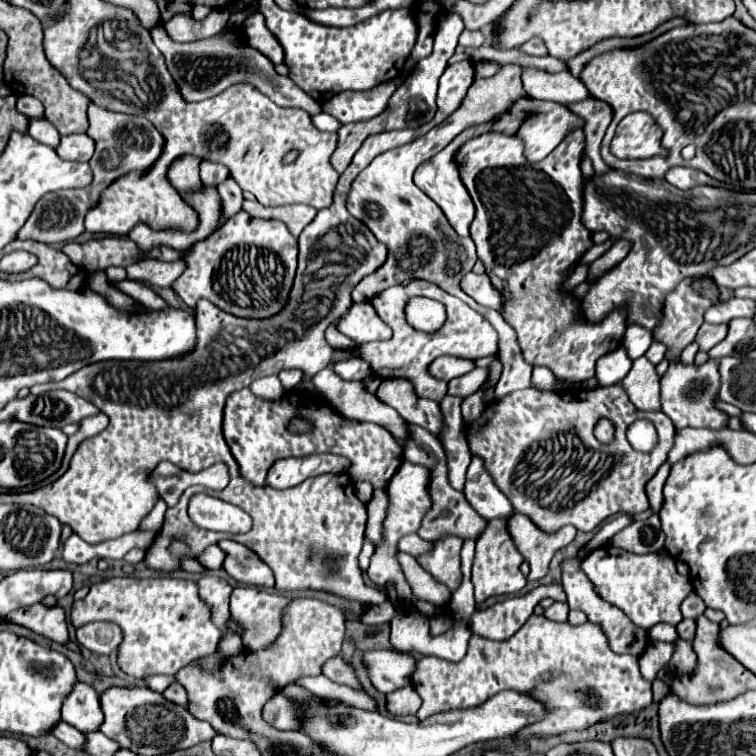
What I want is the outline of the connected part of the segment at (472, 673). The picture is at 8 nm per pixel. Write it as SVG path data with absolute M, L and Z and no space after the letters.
M531 614L529 620L509 640L503 642L473 634L469 640L469 652L461 662L447 662L437 656L423 656L415 668L415 676L411 676L411 682L423 700L421 708L417 710L419 720L447 710L481 706L485 700L489 700L489 696L503 690L517 690L521 694L533 696L533 700L543 704L545 718L527 726L527 730L519 730L511 738L551 738L563 732L589 728L597 722L611 720L617 714L635 712L651 704L651 684L643 680L637 658L615 654L609 648L607 634L599 624L585 622L581 626L573 626L569 622L553 622L537 614Z

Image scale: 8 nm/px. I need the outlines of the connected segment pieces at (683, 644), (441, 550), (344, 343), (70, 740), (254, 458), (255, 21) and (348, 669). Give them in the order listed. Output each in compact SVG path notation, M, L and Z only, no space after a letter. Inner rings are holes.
M687 640L675 642L675 652L673 652L669 666L675 674L689 674L697 666L697 654L693 652L691 642L687 642Z
M445 536L435 542L433 552L419 556L417 560L435 580L447 584L449 590L455 590L461 580L461 570L459 570L461 546L463 546L463 538Z
M339 318L327 328L327 332L325 332L327 342L329 342L333 348L341 348L341 350L345 350L345 348L353 348L355 342L351 342L349 338L345 338L345 336L337 330L337 322L339 322Z
M57 724L57 728L53 728L53 734L63 742L67 744L69 748L75 748L75 750L83 750L85 744L87 744L87 738L83 732L79 732L77 728L69 726L69 724Z
M249 388L237 390L227 398L225 416L223 416L223 436L231 448L233 458L239 464L241 476L251 484L265 484L265 476L269 466L287 456L311 456L311 454L337 454L351 460L351 480L353 482L369 482L375 490L387 488L389 480L397 472L403 462L403 450L397 446L397 438L379 424L373 422L343 422L341 416L325 402L317 404L317 400L309 400L307 396L285 396L279 402L265 402L255 398ZM295 414L311 418L317 428L307 434L293 434L285 428L287 420Z
M251 16L243 22L243 32L247 36L247 42L257 48L259 52L263 52L265 56L269 56L269 60L273 60L273 64L281 64L285 58L285 52L281 50L279 40L269 32L269 28L265 26L265 20L259 16Z
M343 658L329 660L329 664L325 664L325 668L323 668L323 674L325 674L329 680L333 680L333 682L351 686L353 690L363 690L363 688L361 688L361 682L357 680L355 668L353 668L349 662L345 662Z

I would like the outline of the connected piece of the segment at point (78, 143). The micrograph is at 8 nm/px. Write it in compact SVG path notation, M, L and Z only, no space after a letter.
M67 134L61 136L61 144L57 148L57 154L63 160L75 160L75 162L89 162L93 156L93 140L87 134Z

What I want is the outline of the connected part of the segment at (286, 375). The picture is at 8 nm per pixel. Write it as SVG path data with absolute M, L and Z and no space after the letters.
M295 368L295 370L283 370L283 372L279 374L279 380L281 380L283 388L289 392L289 390L295 388L299 382L303 382L303 376L305 376L305 372Z

